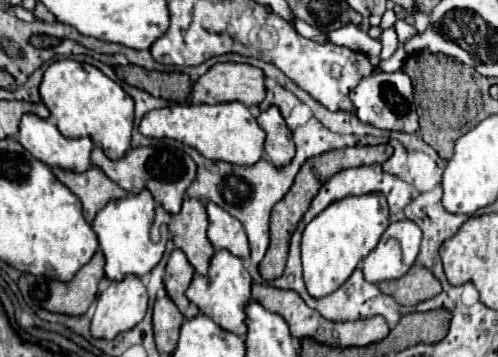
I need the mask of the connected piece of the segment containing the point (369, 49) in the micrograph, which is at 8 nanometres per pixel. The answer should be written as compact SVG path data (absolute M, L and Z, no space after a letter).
M356 25L340 27L338 31L328 33L328 39L334 45L344 45L344 47L348 47L352 51L360 51L364 55L378 55L382 49L380 39L372 39L368 33L360 31Z

